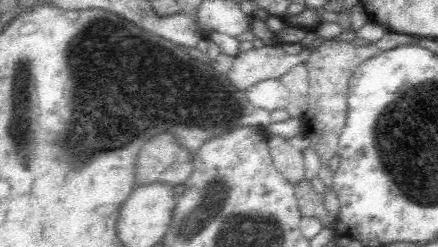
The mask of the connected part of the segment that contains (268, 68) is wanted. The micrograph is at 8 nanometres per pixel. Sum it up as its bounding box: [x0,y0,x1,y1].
[226,45,309,90]

